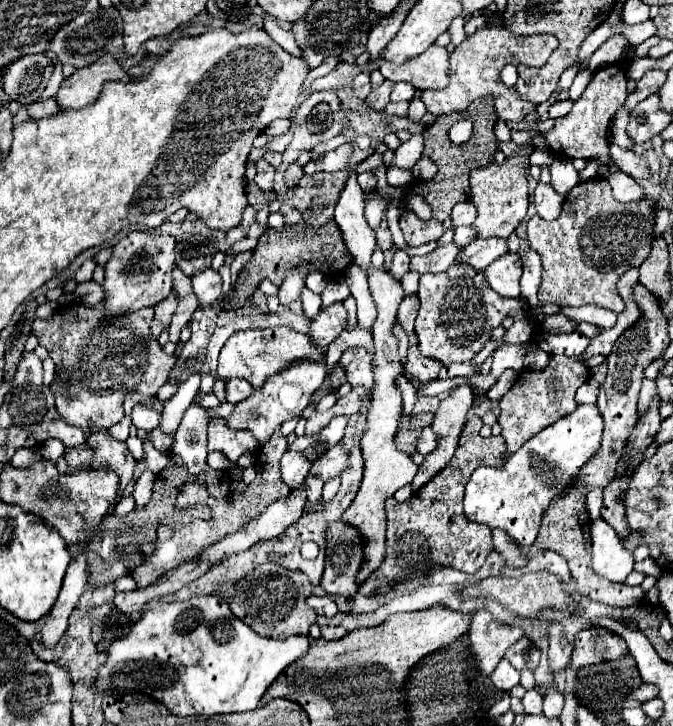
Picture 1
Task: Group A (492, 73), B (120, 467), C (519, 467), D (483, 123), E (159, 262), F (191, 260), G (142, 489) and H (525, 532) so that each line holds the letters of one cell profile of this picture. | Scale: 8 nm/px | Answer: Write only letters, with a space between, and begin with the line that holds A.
A
B
C H
D
E
F
G

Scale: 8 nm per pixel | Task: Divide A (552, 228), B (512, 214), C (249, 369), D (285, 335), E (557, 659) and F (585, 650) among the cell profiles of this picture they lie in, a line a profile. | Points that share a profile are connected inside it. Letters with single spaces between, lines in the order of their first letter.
A
B
C D
E
F

